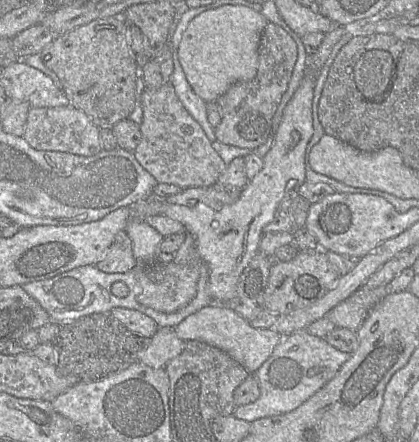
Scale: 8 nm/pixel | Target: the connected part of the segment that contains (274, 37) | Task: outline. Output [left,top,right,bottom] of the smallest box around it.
[214,22,298,149]

